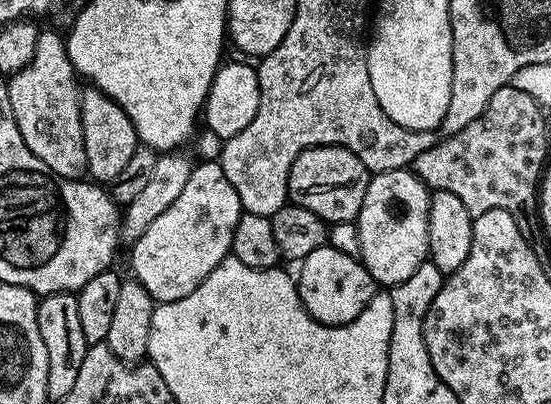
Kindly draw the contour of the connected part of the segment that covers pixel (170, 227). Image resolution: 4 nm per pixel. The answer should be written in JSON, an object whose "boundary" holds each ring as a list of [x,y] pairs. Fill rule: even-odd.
{"boundary":[[[200,161],[193,166],[190,181],[182,188],[182,194],[151,223],[146,233],[135,236],[132,247],[132,271],[134,278],[150,293],[156,303],[169,303],[186,297],[186,293],[194,293],[198,285],[213,271],[219,263],[229,258],[234,237],[234,225],[240,220],[242,208],[238,201],[238,193],[230,181],[226,181],[226,173],[219,162]]]}

